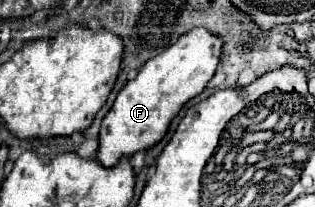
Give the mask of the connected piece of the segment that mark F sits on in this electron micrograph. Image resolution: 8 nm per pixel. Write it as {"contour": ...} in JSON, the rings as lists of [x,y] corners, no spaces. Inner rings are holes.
{"contour":[[[197,27],[181,35],[169,49],[149,59],[137,77],[119,91],[111,111],[105,115],[95,159],[103,167],[111,167],[115,161],[119,161],[119,157],[133,157],[137,151],[157,145],[165,137],[171,121],[177,117],[183,105],[197,97],[215,75],[221,47],[223,41],[219,37],[203,27]]]}

